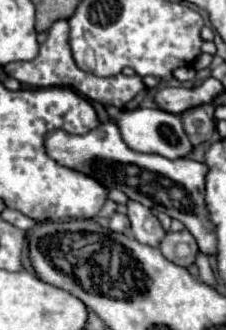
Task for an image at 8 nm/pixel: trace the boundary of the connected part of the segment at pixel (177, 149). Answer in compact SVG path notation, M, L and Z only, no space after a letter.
M107 105L107 113L117 121L117 127L121 131L123 141L139 153L157 153L167 159L183 159L195 151L193 143L189 141L181 119L173 117L173 113L165 113L161 109L135 109L135 111L123 111L113 105Z

